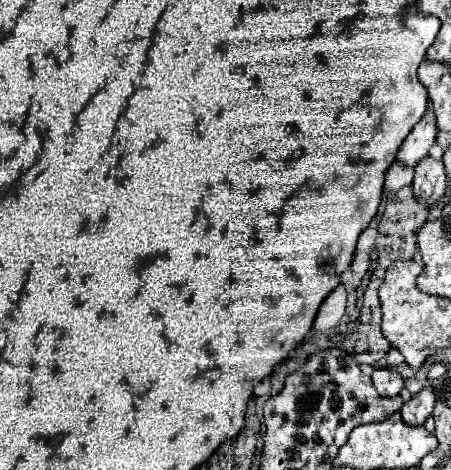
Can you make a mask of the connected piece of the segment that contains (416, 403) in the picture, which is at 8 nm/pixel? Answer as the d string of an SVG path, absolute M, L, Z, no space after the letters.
M431 387L421 389L417 395L413 395L407 403L401 407L401 417L407 425L423 425L425 419L433 413L435 395Z

